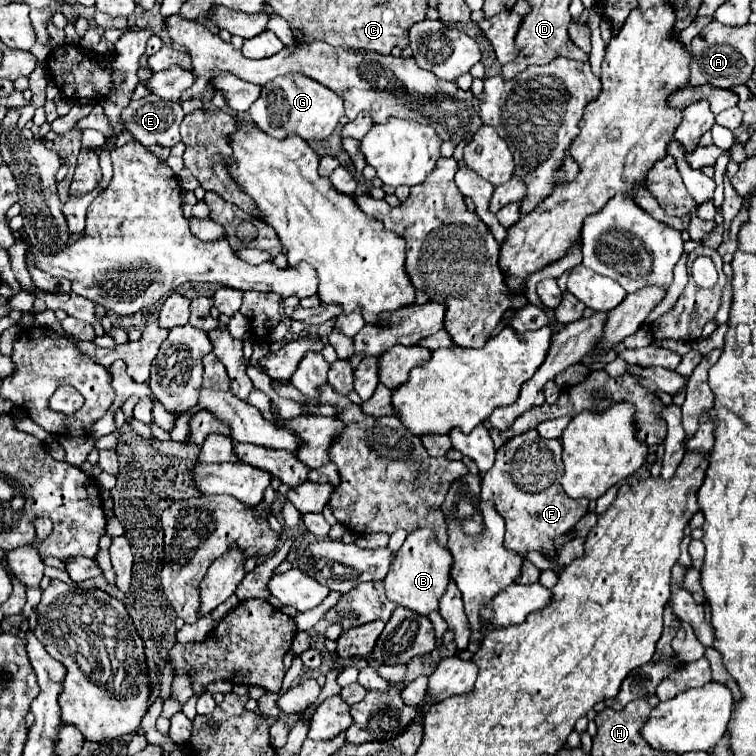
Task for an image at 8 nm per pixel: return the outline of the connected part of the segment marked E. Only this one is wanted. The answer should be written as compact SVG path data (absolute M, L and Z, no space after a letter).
M153 93L139 101L131 101L121 113L125 131L129 131L133 139L145 147L177 145L181 141L179 123L183 117L185 113L179 103L165 101Z

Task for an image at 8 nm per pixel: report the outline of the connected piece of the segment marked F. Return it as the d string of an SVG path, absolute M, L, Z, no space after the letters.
M531 429L529 433L521 433L507 443L503 443L497 449L497 459L495 465L481 475L481 501L493 501L497 513L505 519L507 523L507 533L505 533L505 547L509 551L519 553L525 557L529 551L539 551L543 557L555 555L555 537L569 533L577 521L587 513L587 499L571 499L567 493L561 489L559 477L563 475L563 461L561 461L561 441L559 439L543 439L537 429Z

